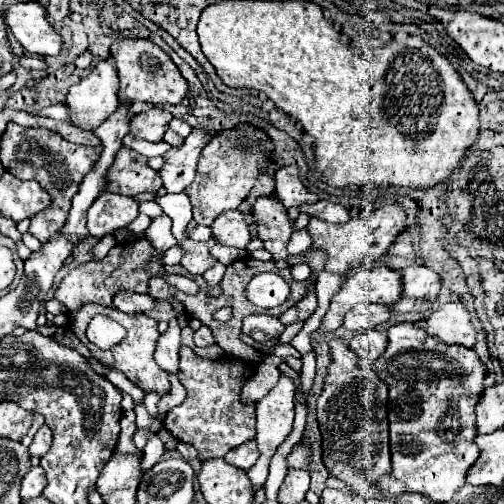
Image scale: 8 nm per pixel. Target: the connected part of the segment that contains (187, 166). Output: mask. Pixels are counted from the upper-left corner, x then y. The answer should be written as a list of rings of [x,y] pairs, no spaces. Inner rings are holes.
[[[194,130],[180,148],[172,148],[164,154],[164,166],[160,168],[160,176],[166,192],[184,192],[196,174],[196,160],[200,150],[210,142],[210,134],[202,134],[202,130]]]

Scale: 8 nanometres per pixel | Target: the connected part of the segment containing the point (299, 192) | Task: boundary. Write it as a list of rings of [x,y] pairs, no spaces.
[[[296,164],[282,166],[276,172],[276,196],[282,200],[286,208],[300,206],[304,202],[318,200],[316,194],[312,194],[300,180],[300,168]]]

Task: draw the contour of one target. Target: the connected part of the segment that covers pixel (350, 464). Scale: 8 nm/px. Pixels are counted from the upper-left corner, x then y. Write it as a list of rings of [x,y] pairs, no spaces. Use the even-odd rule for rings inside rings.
[[[332,338],[330,346],[330,366],[322,386],[322,394],[318,398],[318,424],[322,432],[322,448],[324,448],[324,464],[332,476],[350,484],[358,496],[362,498],[380,498],[378,490],[372,490],[372,484],[382,474],[390,474],[390,450],[388,450],[388,418],[386,418],[386,394],[388,386],[384,380],[374,374],[374,370],[362,370],[358,366],[360,358],[348,344],[340,338]]]

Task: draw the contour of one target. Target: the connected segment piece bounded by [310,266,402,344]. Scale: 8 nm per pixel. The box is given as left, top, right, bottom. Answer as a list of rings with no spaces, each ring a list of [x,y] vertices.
[[[382,266],[382,268],[372,268],[372,270],[368,270],[368,268],[356,268],[356,272],[346,280],[344,288],[330,300],[330,308],[328,308],[326,316],[322,318],[320,328],[314,330],[312,336],[310,336],[312,344],[322,342],[326,334],[330,334],[332,330],[340,328],[344,314],[346,314],[352,306],[356,306],[356,304],[368,304],[368,302],[394,304],[394,302],[398,302],[398,298],[402,298],[402,280],[400,280],[400,272],[398,272],[398,270],[390,270],[390,268],[386,268],[386,266]]]

